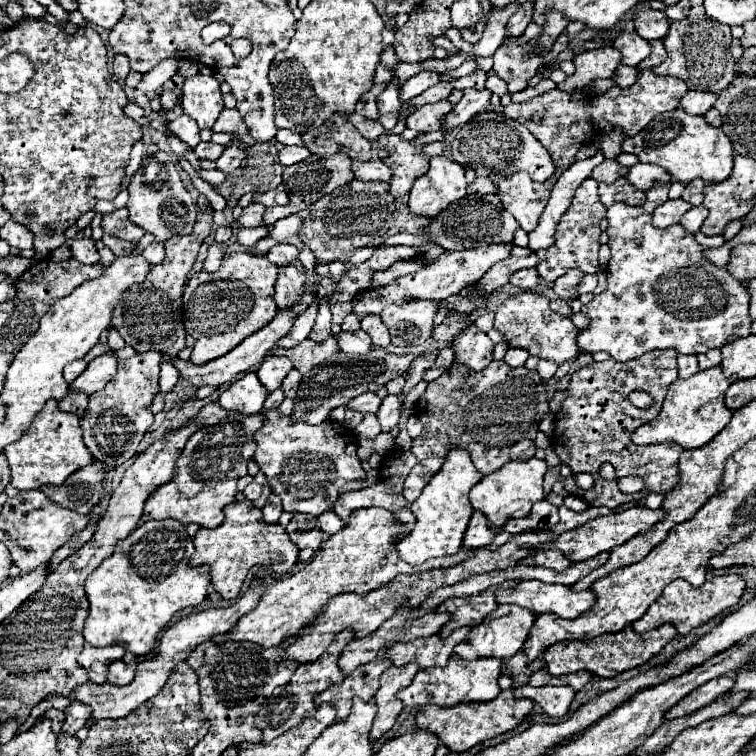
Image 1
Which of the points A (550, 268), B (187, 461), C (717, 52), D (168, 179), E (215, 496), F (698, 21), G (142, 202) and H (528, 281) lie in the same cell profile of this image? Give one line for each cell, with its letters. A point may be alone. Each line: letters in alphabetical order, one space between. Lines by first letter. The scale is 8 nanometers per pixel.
A
B E
C F
D G
H

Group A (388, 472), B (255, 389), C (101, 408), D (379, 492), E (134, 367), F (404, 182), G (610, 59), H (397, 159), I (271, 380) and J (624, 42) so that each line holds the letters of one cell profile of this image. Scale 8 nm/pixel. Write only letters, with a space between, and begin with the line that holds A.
A D
B
C E
F H
G
I
J

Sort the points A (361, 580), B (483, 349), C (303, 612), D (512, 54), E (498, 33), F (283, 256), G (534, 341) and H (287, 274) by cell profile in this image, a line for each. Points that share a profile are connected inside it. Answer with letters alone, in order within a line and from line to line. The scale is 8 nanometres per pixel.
A C
B
D
E
F
G
H

